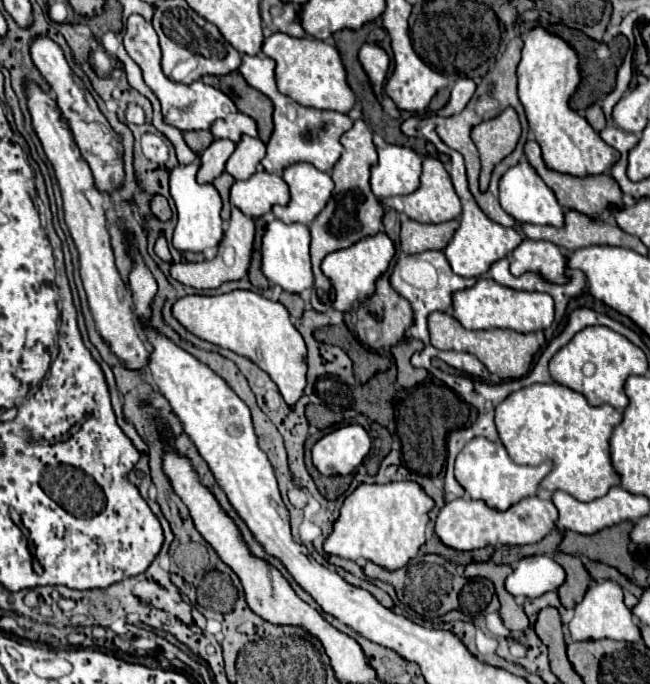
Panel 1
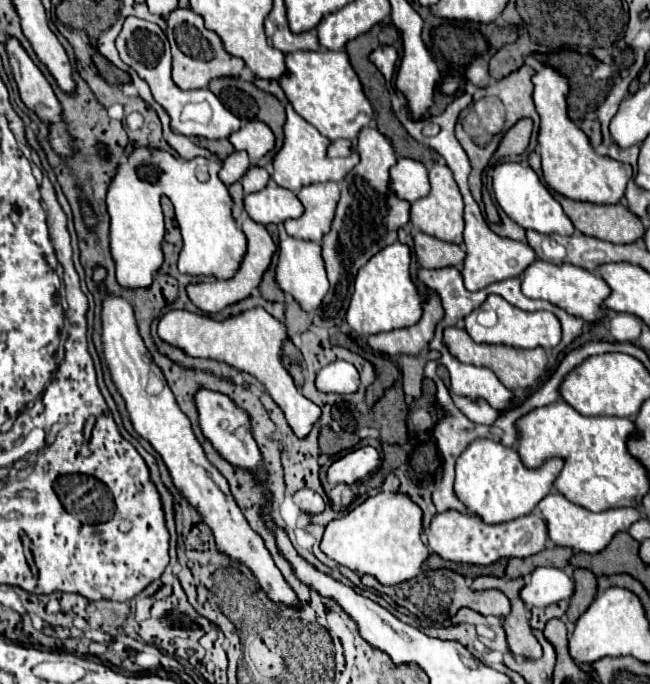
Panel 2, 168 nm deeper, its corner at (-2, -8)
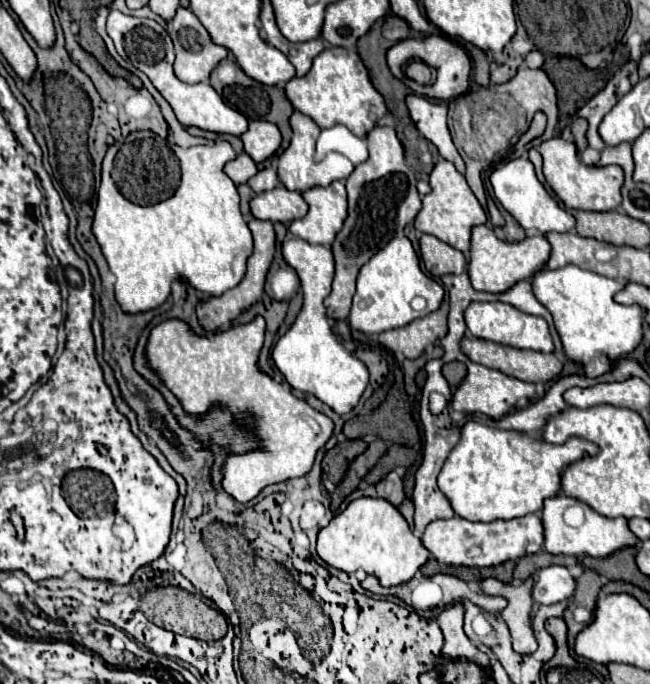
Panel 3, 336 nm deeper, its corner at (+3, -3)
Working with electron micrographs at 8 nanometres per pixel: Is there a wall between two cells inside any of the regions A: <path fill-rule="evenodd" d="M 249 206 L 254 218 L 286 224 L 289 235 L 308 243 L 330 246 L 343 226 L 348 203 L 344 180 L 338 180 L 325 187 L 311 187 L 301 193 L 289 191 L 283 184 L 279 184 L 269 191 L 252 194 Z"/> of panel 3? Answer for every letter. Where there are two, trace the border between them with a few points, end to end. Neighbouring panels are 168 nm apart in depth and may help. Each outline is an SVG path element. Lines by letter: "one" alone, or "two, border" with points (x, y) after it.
A: two, border (301, 193), (300, 195), (306, 202), (306, 213), (299, 218), (295, 218), (287, 225)

